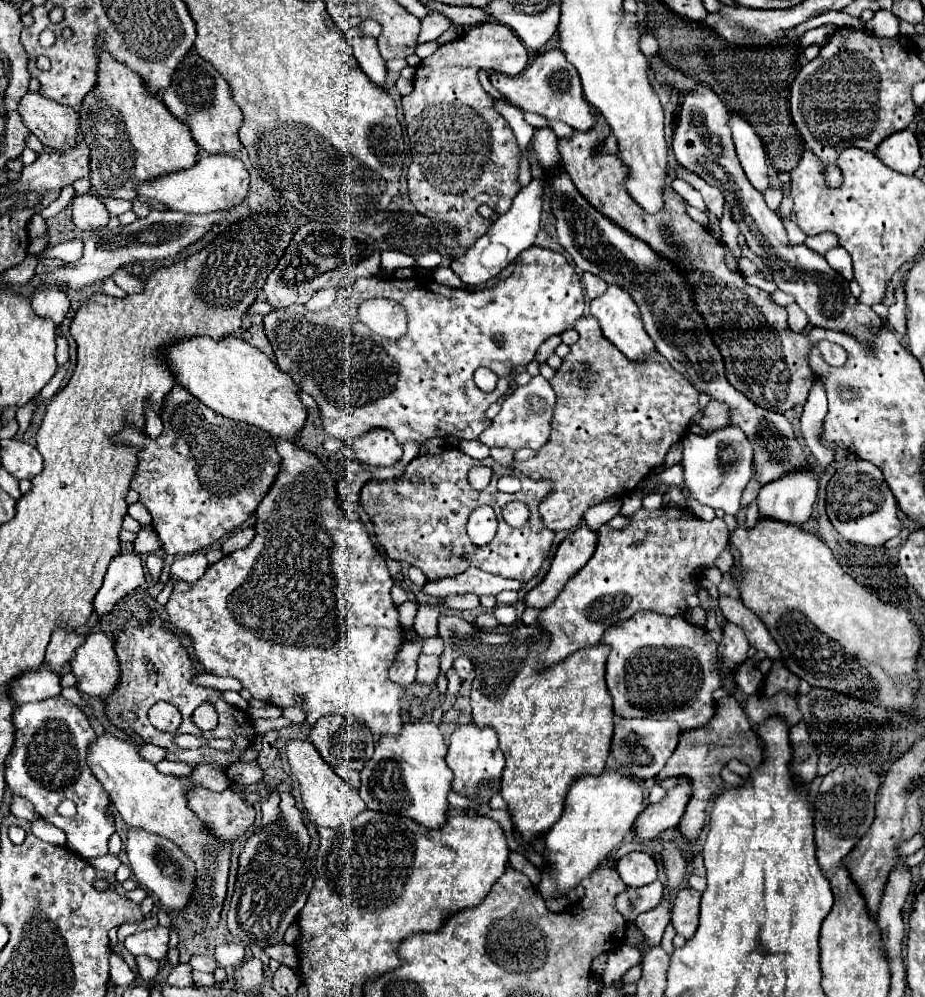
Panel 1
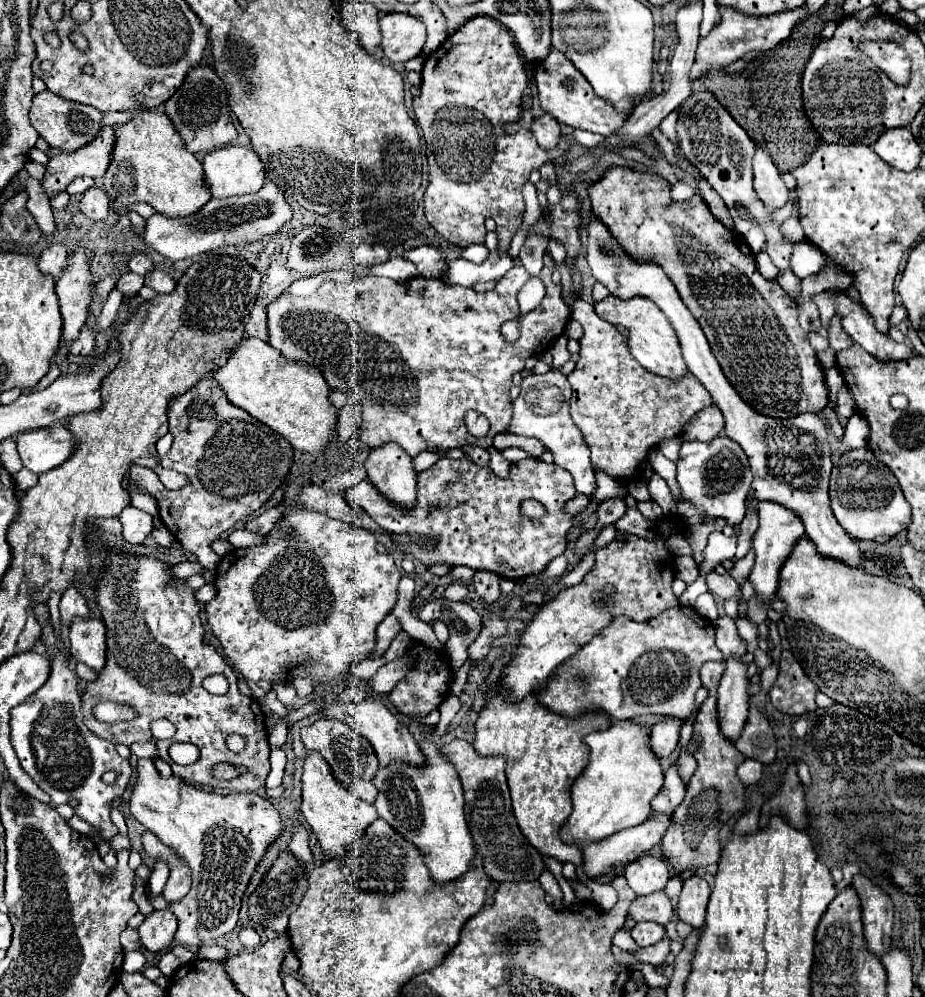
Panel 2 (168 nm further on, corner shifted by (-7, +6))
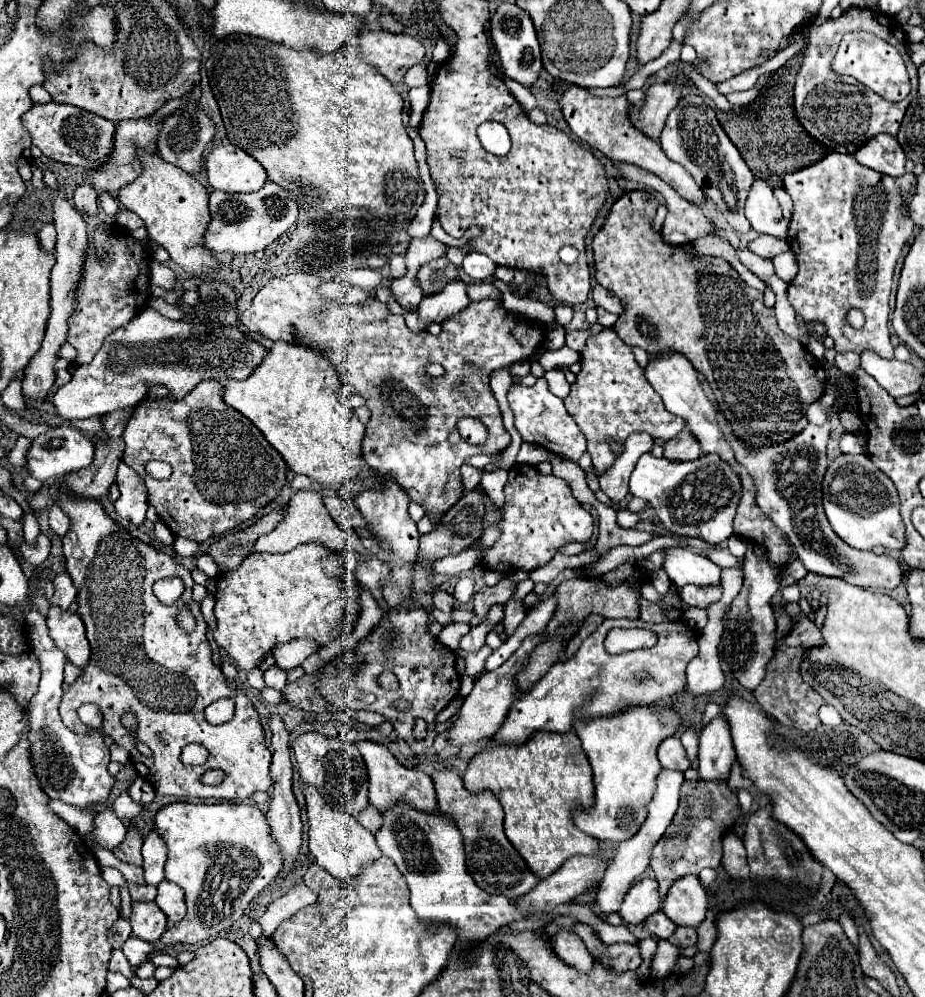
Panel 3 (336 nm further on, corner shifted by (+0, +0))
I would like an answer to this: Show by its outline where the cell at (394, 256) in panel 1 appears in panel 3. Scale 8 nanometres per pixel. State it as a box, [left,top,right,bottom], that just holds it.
[417,257,459,293]

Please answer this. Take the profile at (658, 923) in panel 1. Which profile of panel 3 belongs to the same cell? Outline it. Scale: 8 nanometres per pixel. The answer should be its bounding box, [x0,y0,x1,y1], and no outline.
[573,923,641,971]

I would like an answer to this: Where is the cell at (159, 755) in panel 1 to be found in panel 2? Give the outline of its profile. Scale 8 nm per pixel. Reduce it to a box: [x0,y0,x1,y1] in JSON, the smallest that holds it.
[130,743,158,761]

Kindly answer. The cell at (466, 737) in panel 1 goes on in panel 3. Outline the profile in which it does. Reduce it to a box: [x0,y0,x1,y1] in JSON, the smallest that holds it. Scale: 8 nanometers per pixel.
[431,767,537,899]

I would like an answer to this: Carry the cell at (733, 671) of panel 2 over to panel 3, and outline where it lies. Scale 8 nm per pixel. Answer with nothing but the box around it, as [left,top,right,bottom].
[699,713,735,779]

